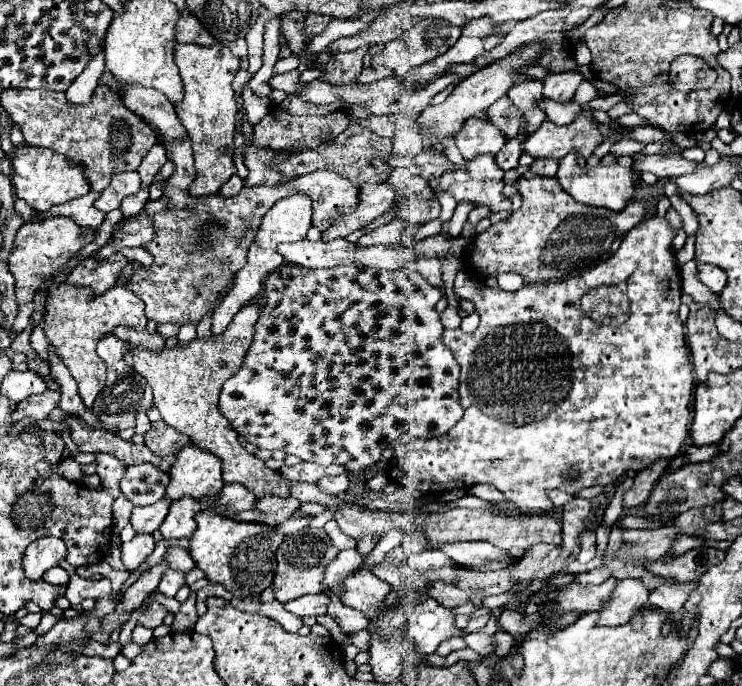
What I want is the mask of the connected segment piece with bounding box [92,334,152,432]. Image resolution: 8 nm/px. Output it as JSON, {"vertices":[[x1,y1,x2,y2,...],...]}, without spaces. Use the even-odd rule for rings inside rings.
{"vertices":[[108,334,102,338,102,342,98,342,98,356,106,362,106,368,108,368,108,382,98,394,92,406,92,412,98,416,102,426,116,430,116,432,124,428,134,428,136,414,144,412,152,404,152,390,148,388,144,378,140,378,140,374,124,362,126,350,128,350,128,344,118,340,114,334]]}

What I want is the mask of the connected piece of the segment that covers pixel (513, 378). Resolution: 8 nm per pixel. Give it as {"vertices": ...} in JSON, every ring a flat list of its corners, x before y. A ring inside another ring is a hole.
{"vertices":[[650,216,644,222,640,222,636,228,632,228,628,234,624,234,620,246,610,254,608,260,596,264,594,268,586,270,580,276,572,276,560,282,536,282,536,284,524,284,520,290,514,292,506,292,500,286,496,288,488,288,482,286,478,288,474,282,474,276,470,276,464,268,458,270,456,278,454,278,454,292,458,298,468,298,474,302,476,314,480,316,480,324,474,332,466,334,462,330,444,330,444,344,452,350,456,362,460,364,460,402,464,408,464,418,448,432,442,434,438,438,432,438,432,442,428,442,424,448,416,448,416,444,404,444,404,434,400,438,396,438,394,446,394,462,396,456,404,456,404,482,398,482,398,478,394,478,392,472,392,460,388,464,388,476,394,484,404,486,404,488,414,488,414,490,422,490,426,494,436,494,436,492,448,492,454,488,470,488,474,484,486,482,496,486,508,502,512,502,514,506,518,506,522,512,526,514,542,514,542,512,550,512,554,508,552,500,548,498,548,490,564,490,566,494,576,496,582,488,588,486,596,486,596,484,612,484,618,482,628,470,640,472,648,466,652,466,658,460,670,460,674,458,686,436,688,436,688,428,690,428,690,404,692,404,692,390,694,390,694,372,692,372,692,364,690,364,690,354,687,350,685,327,678,316,678,308,680,308,680,272,678,266,674,262,674,252,672,252,672,240,674,240,674,232,670,230,666,218,658,218,658,216],[616,286,620,288,620,292,624,292,624,296,628,298,626,304,618,304,618,300,610,300,608,296,608,288],[588,294,596,294,590,298,590,306,588,310,592,314,586,314,586,302,588,302],[566,468,578,468,580,470,580,478,576,482,568,482,564,478,560,478,562,470]]}

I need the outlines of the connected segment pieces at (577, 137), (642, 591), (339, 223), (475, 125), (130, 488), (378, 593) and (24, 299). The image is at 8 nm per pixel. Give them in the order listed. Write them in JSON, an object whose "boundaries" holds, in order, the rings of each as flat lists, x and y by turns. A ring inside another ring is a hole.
{"boundaries":[[[584,110,568,126,556,126,548,120,542,122,534,134,526,136,522,150,532,158,562,160,568,152,576,154,578,158,588,158,600,142,602,136,596,130,592,112]],[[620,580,612,598,602,606,596,626,620,626,628,622,648,602,648,594,648,588,640,580]],[[388,182,364,184,358,188,360,188,360,206,356,206,358,210,344,218,336,218,336,222,332,222,332,226,322,232,322,240,330,242,334,238,346,238,350,232,364,228,368,222,372,222,397,203,396,189]],[[484,112,476,118,470,118,456,136,456,146,466,160,472,160,480,154,496,156,502,150,504,142,506,138,500,134,500,130,496,130,496,126,486,120]],[[150,464,128,466,126,474,120,482,122,494,134,506,150,506,164,498,164,490,168,486,168,474]],[[368,570,354,572,350,578,344,580,342,586,346,590,346,594,342,596,342,604,362,612,370,620,378,618,380,602,390,592,390,586]],[[46,218,42,222,22,224,8,256,8,268,16,280,16,304,18,304,18,314,12,324,12,332,22,332,28,326,30,316,34,312,34,294,38,292,40,284,60,264,64,264,72,254,76,254,80,248,84,248,92,240,94,240,94,230,82,228,70,218]]]}

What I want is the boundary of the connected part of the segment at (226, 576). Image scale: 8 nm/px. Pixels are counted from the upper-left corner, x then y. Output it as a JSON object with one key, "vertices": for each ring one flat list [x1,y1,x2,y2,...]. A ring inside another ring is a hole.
{"vertices":[[200,510,196,514,198,528,190,538,190,556,210,582,222,584,238,598,260,594,272,584,276,570,276,550,282,544,282,534,272,528,258,526,254,522,238,522,226,516,220,516,216,510]]}

